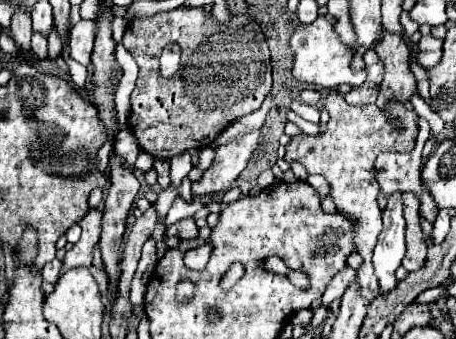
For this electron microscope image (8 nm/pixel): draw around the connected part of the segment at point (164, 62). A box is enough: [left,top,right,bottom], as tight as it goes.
[160,44,180,78]

